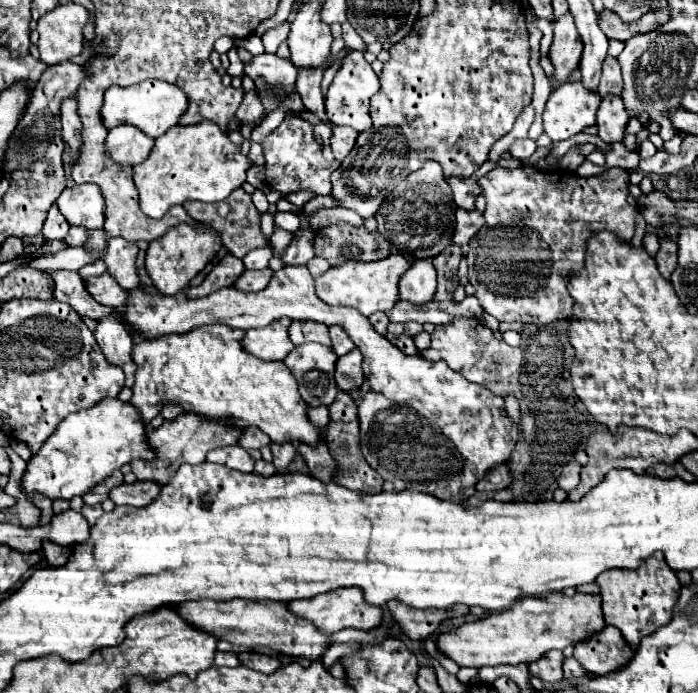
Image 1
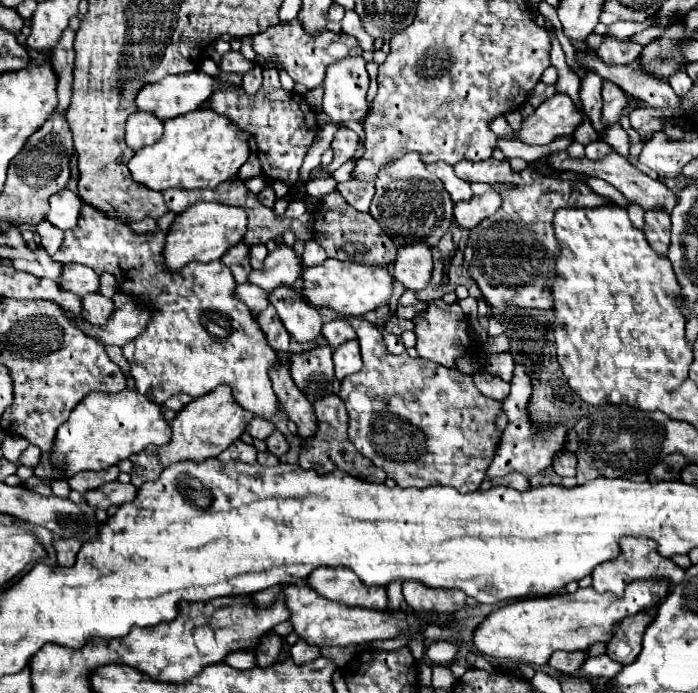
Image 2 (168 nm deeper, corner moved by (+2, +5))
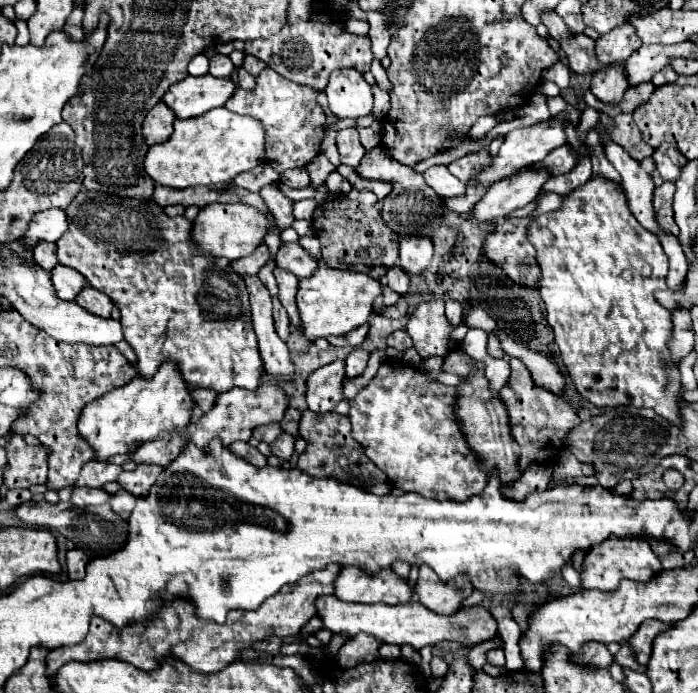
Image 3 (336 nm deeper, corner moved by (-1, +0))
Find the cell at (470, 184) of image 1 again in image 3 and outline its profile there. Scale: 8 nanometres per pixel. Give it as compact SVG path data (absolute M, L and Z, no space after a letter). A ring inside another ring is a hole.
M446 166L428 168L424 172L424 180L440 196L460 196L466 192L466 186L456 176L450 176L450 172L446 172Z

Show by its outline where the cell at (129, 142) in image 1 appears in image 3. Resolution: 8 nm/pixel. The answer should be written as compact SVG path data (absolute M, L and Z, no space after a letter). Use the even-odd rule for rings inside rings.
M158 102L148 114L146 114L146 120L144 120L144 128L142 128L142 134L144 134L144 142L148 146L152 144L160 144L164 142L170 134L172 134L172 122L174 122L174 112L164 104L164 102Z

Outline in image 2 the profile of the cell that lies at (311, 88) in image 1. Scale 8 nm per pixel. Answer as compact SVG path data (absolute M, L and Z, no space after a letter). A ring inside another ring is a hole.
M293 19L289 23L279 23L269 27L267 31L259 33L253 37L253 49L257 53L257 57L261 61L269 61L271 57L277 57L285 71L293 77L293 81L303 83L307 89L319 87L325 79L325 69L343 59L343 57L351 57L351 55L361 55L363 49L359 47L357 39L345 33L331 33L325 31L323 35L317 35L315 39L307 39L307 35L303 35L303 27L299 27L299 19Z

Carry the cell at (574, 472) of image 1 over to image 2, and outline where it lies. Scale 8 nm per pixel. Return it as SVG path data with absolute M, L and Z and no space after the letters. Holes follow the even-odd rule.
M561 451L553 459L553 471L559 477L575 477L575 465L577 465L577 457L575 453L569 453L569 451Z

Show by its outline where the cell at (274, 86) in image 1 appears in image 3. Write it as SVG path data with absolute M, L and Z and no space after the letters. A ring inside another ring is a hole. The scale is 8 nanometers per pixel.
M216 54L216 56L210 58L210 70L208 70L208 72L210 72L212 76L226 78L226 76L232 74L232 70L234 70L234 64L232 64L232 60L230 60L228 56Z

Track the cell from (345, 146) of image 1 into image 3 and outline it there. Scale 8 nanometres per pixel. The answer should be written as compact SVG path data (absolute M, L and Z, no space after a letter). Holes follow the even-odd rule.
M346 128L340 130L336 136L336 146L340 152L340 162L346 166L354 166L358 164L358 160L362 160L364 156L364 146L358 140L358 130L356 128Z

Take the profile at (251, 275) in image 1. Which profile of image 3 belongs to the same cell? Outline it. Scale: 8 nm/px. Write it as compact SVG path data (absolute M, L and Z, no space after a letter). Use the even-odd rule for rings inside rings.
M286 242L282 244L282 248L276 254L276 266L294 272L298 276L298 280L304 280L306 276L312 276L314 270L318 268L320 260L310 256L298 242Z

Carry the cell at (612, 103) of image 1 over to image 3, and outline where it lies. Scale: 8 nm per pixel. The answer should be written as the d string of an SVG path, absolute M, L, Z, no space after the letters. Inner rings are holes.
M616 62L616 64L610 64L608 68L594 72L592 84L590 84L590 90L594 92L594 96L604 104L620 102L626 88L628 88L628 80L624 72L624 62Z

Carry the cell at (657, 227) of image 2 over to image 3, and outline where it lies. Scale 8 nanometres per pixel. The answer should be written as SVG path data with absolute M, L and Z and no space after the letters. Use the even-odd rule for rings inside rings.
M664 182L660 188L654 190L654 210L662 228L674 236L678 236L678 226L674 222L672 212L672 196L674 196L674 182Z

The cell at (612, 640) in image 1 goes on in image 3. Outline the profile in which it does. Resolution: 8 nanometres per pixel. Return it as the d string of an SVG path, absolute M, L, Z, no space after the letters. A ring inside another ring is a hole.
M646 620L646 624L642 624L642 628L638 628L638 632L630 638L632 650L636 652L636 658L638 658L640 664L648 664L654 638L660 632L666 632L668 628L670 628L670 624L664 624L664 622L658 622L658 620Z

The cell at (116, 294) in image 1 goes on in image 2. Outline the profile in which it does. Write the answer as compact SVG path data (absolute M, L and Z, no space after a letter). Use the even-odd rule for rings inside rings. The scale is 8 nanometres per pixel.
M65 265L59 287L79 297L85 297L89 293L99 293L99 275L85 265Z

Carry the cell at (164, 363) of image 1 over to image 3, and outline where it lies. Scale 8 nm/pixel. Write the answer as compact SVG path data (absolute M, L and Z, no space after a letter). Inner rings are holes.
M80 190L66 208L68 230L56 242L58 262L78 270L88 284L102 290L120 308L120 324L126 342L138 354L138 374L150 378L160 368L160 362L174 360L184 380L198 388L214 388L226 392L234 386L258 388L262 382L262 360L258 340L252 328L250 302L242 276L238 276L230 260L214 258L196 248L192 242L192 220L184 216L170 218L154 200L116 196L106 192Z

